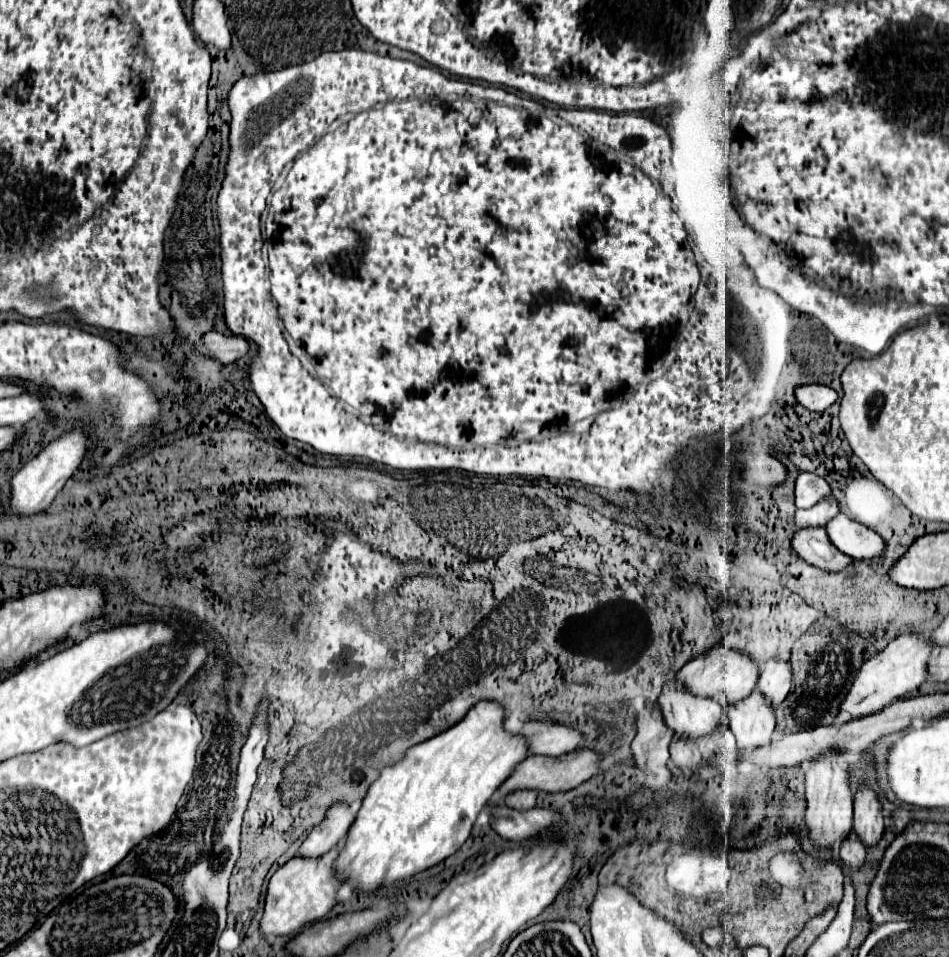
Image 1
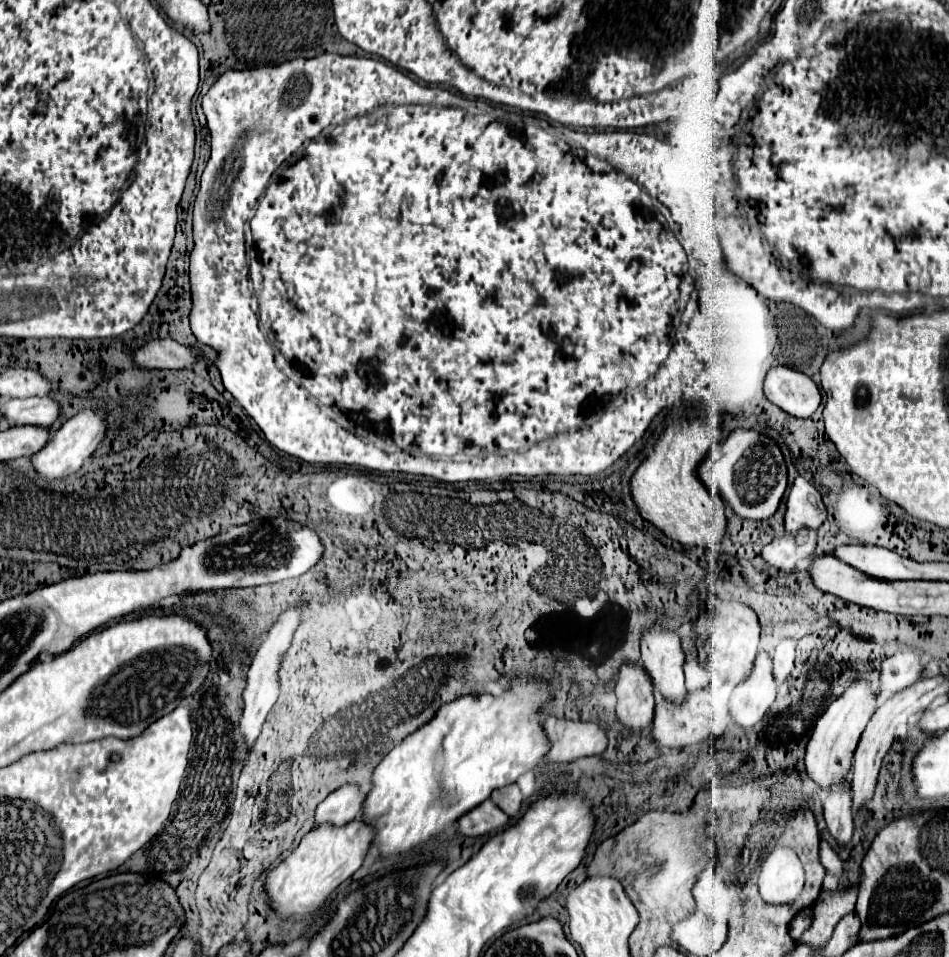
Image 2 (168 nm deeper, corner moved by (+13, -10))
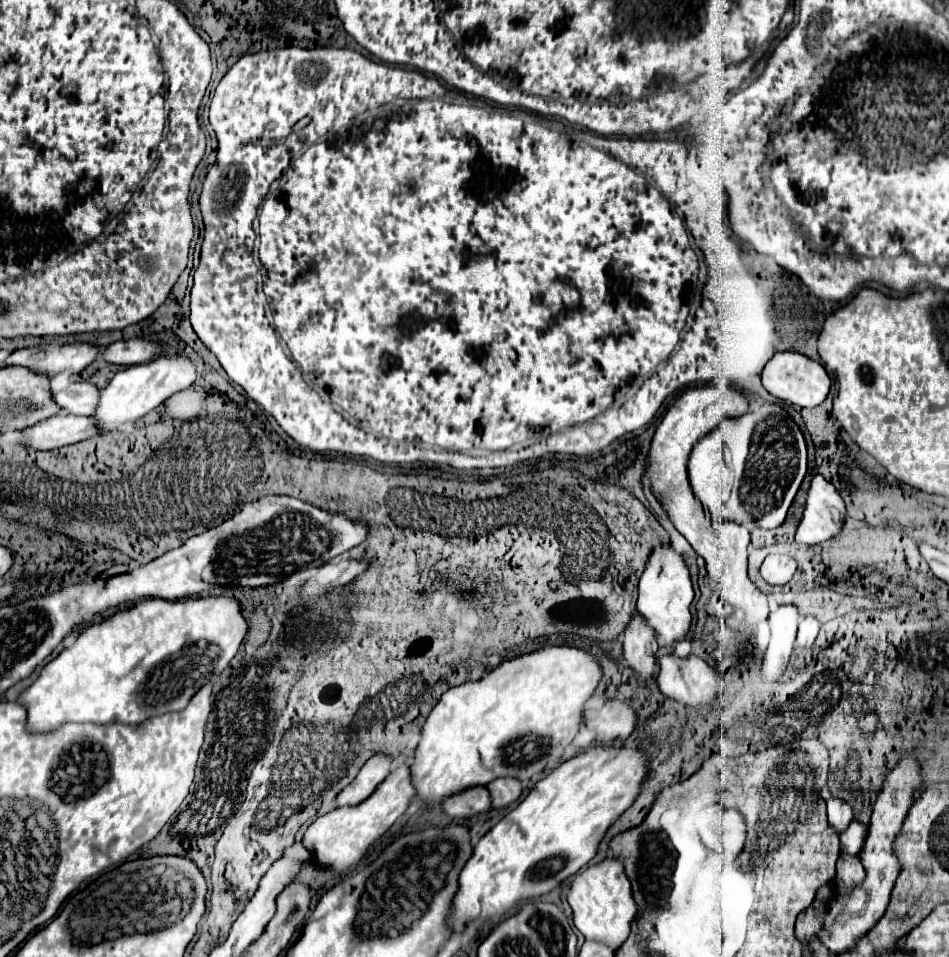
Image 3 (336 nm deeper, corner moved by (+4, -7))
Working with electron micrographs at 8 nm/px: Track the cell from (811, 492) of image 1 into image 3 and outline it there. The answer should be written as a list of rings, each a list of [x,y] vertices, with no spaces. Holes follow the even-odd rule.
[[[820,474],[814,476],[808,490],[806,510],[796,532],[796,542],[812,546],[838,536],[844,526],[844,516],[846,506],[834,484]]]

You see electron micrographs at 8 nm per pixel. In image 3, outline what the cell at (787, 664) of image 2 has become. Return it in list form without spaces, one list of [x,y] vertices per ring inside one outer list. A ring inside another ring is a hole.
[[[813,615],[806,616],[798,627],[797,633],[800,633],[800,644],[812,643],[812,646],[818,635],[820,627],[821,624]]]

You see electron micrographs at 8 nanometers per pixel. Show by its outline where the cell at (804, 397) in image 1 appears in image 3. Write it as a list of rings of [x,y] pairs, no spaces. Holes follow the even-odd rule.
[[[790,350],[776,352],[766,362],[764,372],[762,372],[762,384],[772,396],[776,396],[784,402],[790,402],[794,406],[800,406],[800,408],[814,408],[814,406],[822,404],[830,390],[830,378],[828,378],[824,366],[800,352],[790,352]]]

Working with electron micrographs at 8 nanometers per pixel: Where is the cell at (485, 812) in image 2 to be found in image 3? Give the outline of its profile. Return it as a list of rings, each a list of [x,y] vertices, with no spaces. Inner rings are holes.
[[[472,786],[460,794],[452,794],[440,806],[452,818],[470,818],[490,810],[490,796],[486,786]]]

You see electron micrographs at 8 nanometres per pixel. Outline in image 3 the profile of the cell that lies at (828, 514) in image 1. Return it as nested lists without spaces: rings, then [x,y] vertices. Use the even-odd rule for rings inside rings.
[[[772,554],[764,560],[760,568],[760,576],[770,584],[770,586],[784,586],[796,570],[796,562],[788,558],[786,554]]]

